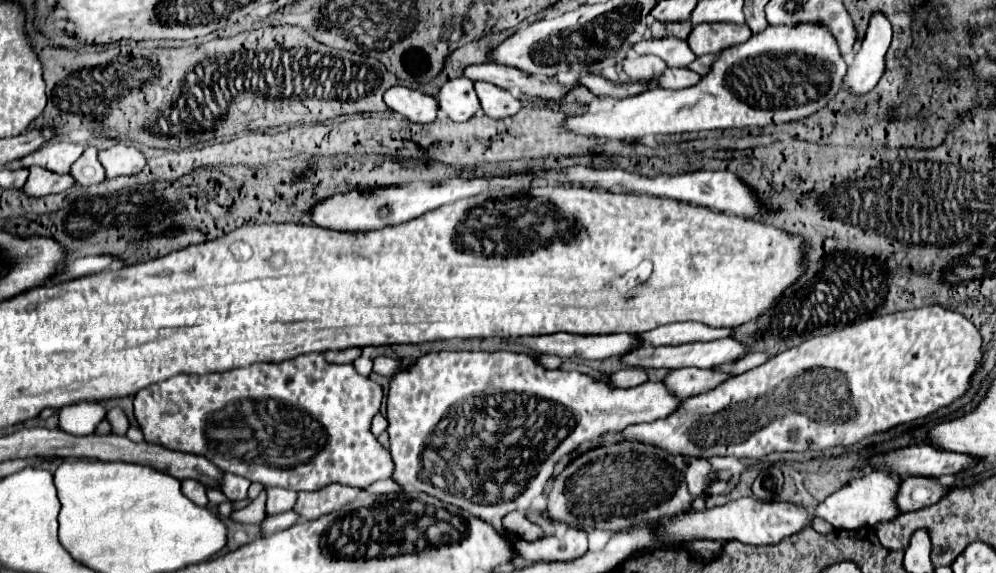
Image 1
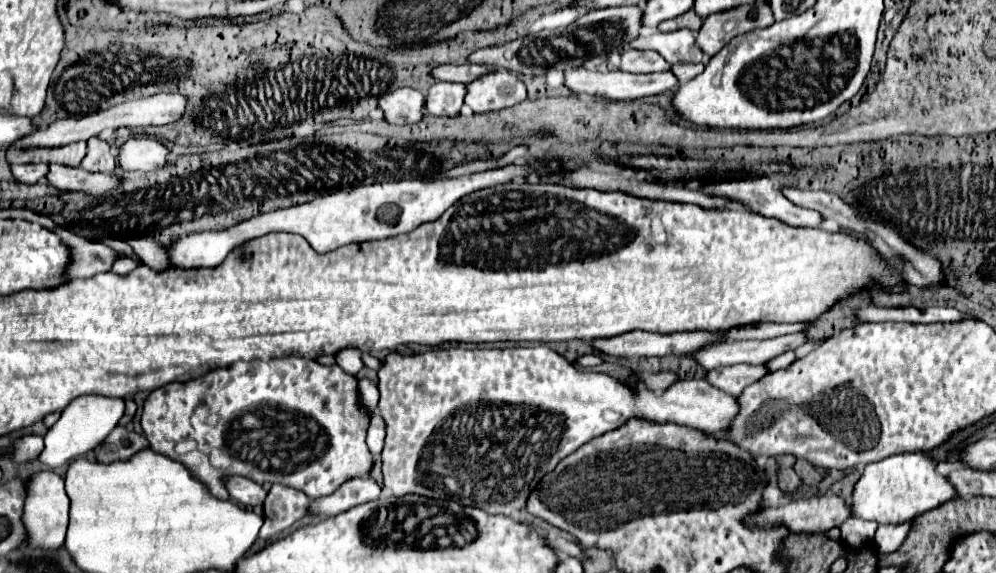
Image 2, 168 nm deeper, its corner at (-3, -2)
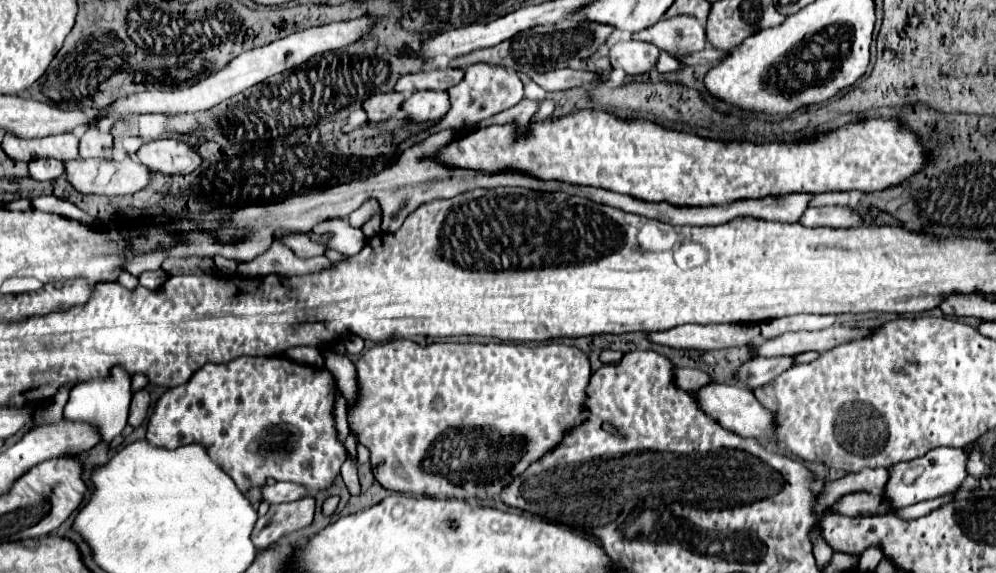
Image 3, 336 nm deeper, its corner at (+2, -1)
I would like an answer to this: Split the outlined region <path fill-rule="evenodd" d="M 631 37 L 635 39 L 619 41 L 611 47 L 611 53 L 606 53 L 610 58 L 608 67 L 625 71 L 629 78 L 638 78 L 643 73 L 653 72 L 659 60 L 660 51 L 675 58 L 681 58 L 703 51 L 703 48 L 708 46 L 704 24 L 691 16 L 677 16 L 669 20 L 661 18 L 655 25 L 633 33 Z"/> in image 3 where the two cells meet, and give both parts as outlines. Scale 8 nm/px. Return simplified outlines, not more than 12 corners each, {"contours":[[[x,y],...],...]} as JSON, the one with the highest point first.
{"contours":[[[691,16],[661,18],[631,37],[675,58],[708,46]],[[629,39],[611,47],[609,68],[638,78],[654,71],[660,50]]]}

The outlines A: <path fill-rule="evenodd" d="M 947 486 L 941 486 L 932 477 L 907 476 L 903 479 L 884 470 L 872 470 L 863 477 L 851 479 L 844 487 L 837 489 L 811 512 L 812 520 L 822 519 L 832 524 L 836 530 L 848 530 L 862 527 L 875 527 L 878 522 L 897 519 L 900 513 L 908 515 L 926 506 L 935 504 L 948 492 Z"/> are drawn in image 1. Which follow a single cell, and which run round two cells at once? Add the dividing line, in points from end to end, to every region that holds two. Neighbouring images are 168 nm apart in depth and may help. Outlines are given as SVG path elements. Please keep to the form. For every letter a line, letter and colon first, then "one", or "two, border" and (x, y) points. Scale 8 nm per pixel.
A: two, border (900, 479), (894, 495), (896, 508), (900, 512)

